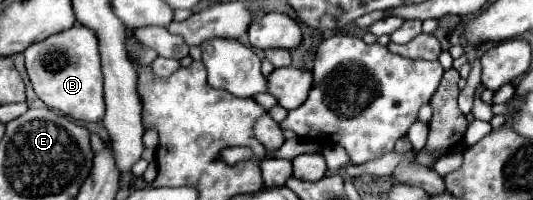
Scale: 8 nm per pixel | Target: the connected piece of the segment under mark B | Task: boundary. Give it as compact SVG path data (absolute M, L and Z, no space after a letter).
M71 27L31 45L25 51L25 65L37 97L51 109L59 109L77 121L101 121L105 117L99 39L93 29Z

